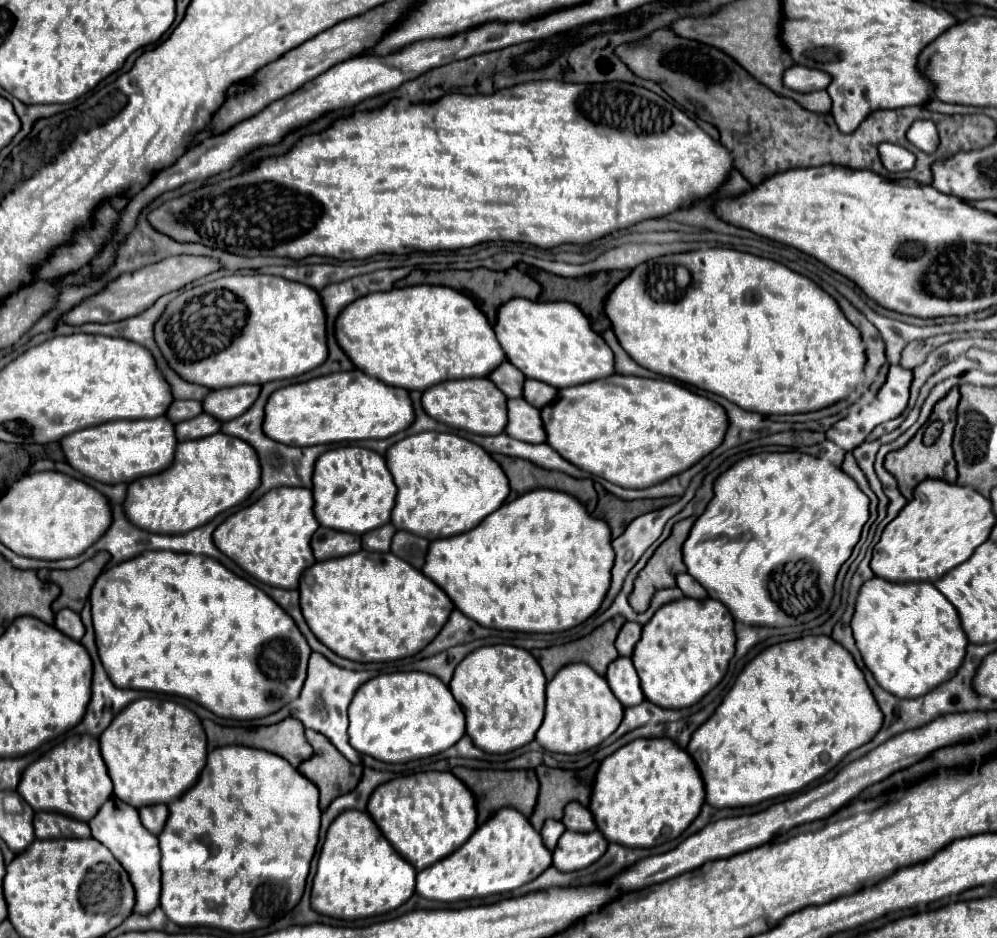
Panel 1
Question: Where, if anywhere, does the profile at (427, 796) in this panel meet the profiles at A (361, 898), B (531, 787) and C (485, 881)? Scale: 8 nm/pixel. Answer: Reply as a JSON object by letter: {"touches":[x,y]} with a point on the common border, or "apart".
{"A":{"touches":[390,842]},"B":{"touches":[471,792]},"C":{"touches":[449,853]}}

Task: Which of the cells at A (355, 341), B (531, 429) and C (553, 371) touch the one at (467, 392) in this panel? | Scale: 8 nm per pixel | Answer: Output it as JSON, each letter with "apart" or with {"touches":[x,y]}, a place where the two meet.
{"A":{"touches":[453,379]},"B":{"touches":[507,415]},"C":"apart"}

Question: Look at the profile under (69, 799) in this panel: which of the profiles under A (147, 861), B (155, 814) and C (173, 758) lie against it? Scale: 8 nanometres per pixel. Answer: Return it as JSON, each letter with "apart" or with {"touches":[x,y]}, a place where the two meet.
{"A":{"touches":[100,808]},"B":"apart","C":{"touches":[105,766]}}

